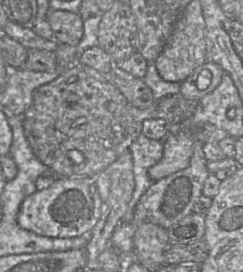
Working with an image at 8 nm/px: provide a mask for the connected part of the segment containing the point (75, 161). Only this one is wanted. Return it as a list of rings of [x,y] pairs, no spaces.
[[[76,61],[56,79],[34,90],[32,105],[22,116],[23,129],[36,158],[53,170],[59,178],[94,179],[129,150],[130,145],[140,135],[145,120],[164,119],[171,127],[181,126],[182,122],[194,115],[199,101],[185,98],[178,93],[154,100],[147,108],[136,108],[106,75]]]

